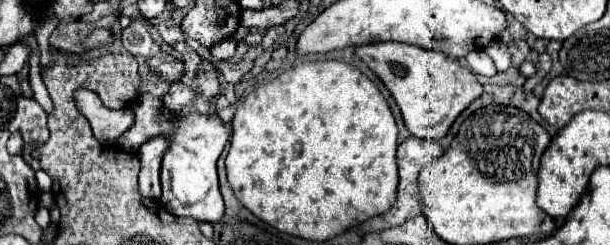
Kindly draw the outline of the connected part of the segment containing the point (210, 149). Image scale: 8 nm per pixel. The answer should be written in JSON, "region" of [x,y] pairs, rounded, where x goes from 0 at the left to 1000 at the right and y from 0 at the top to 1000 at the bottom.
{"region":[[[233,380],[226,412],[216,429],[220,453],[220,510],[200,543],[190,567],[190,600],[210,624],[223,624],[236,576],[246,559],[272,559],[279,576],[272,624],[266,633],[264,673],[264,804],[262,824],[279,869],[315,886],[321,902],[341,902],[357,910],[367,878],[367,820],[357,771],[357,706],[354,706],[354,657],[364,633],[374,559],[377,518],[357,478],[357,469],[331,469],[325,453],[308,453],[298,478],[269,478],[275,469],[275,445],[262,412],[262,396],[252,396],[249,380]]]}

